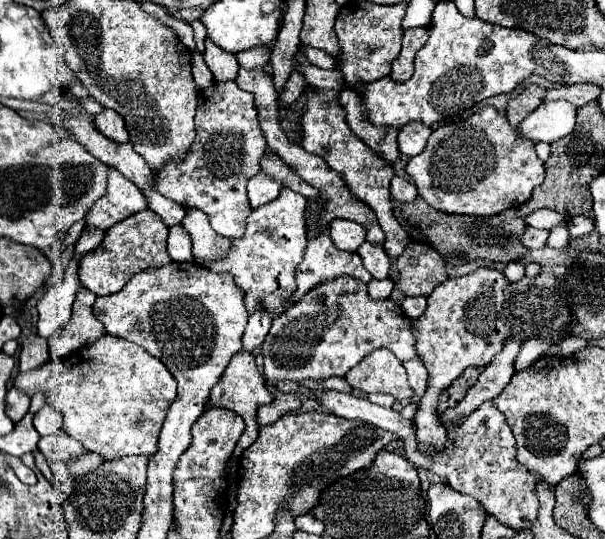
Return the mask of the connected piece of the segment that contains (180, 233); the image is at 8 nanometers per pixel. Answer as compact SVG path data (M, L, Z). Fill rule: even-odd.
M182 225L170 227L168 235L168 255L172 261L194 261L192 257L192 239Z

